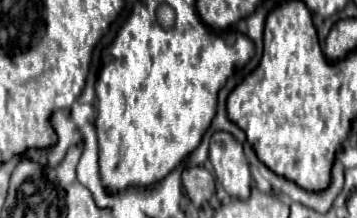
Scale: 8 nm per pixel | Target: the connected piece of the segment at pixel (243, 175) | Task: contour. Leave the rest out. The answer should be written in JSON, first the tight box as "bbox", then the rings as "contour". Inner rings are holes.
{"bbox":[209,131,253,197],"contour":[[[217,131],[211,137],[209,159],[213,163],[217,181],[231,197],[249,197],[253,179],[241,143],[237,143],[229,133]]]}

